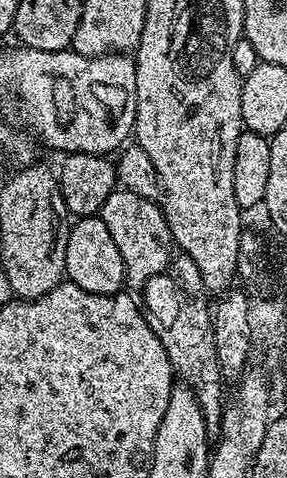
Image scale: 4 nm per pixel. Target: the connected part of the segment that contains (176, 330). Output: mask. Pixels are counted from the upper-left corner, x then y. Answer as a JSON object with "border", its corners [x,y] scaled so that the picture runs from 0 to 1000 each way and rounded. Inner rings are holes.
{"border":[[[645,533],[610,536],[582,563],[523,584],[488,613],[516,684],[530,684],[530,692],[544,692],[544,709],[571,718],[571,734],[585,734],[585,751],[617,795],[645,801],[683,826],[697,860],[718,872],[721,916],[753,918],[774,906],[780,795],[753,747],[735,680],[739,630],[728,626],[735,628],[683,550],[669,550],[669,542]]]}

